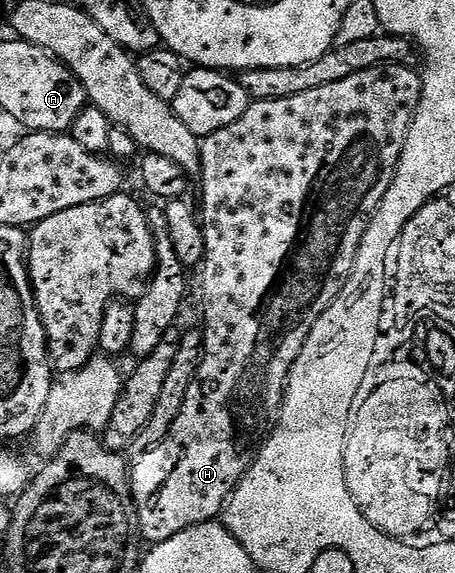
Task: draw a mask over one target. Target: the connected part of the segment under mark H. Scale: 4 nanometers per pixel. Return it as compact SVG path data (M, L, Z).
M379 65L366 71L358 71L358 75L350 75L346 79L342 79L342 83L330 83L327 87L317 87L314 91L302 91L302 95L290 95L290 99L252 101L246 112L238 119L234 119L234 123L230 123L230 127L222 127L218 131L211 133L209 137L201 140L200 167L202 170L202 178L204 177L204 209L202 205L202 220L204 223L204 238L206 239L206 251L204 252L204 263L202 266L202 272L204 272L204 322L202 322L204 331L204 358L198 367L194 383L190 383L190 391L186 395L186 403L182 403L182 411L178 415L178 420L174 423L170 435L158 447L139 454L140 465L136 465L136 501L140 501L140 513L144 513L144 533L148 533L148 537L153 537L156 543L170 539L174 535L178 535L182 530L189 529L195 525L206 525L215 522L223 514L224 507L228 503L228 498L236 490L236 484L244 478L244 473L248 470L249 465L255 461L258 446L265 440L270 427L275 427L280 422L280 408L284 406L284 391L288 388L288 377L292 373L292 368L298 359L298 355L302 355L302 347L306 347L306 339L310 335L310 331L314 331L314 323L318 323L321 315L336 302L338 295L344 290L344 285L350 279L352 269L356 265L356 256L360 250L364 232L368 230L368 224L372 222L372 217L390 187L397 167L400 166L400 156L404 150L406 135L410 131L410 123L416 114L416 108L420 102L423 86L424 82L421 74L416 69L407 69L404 65Z

